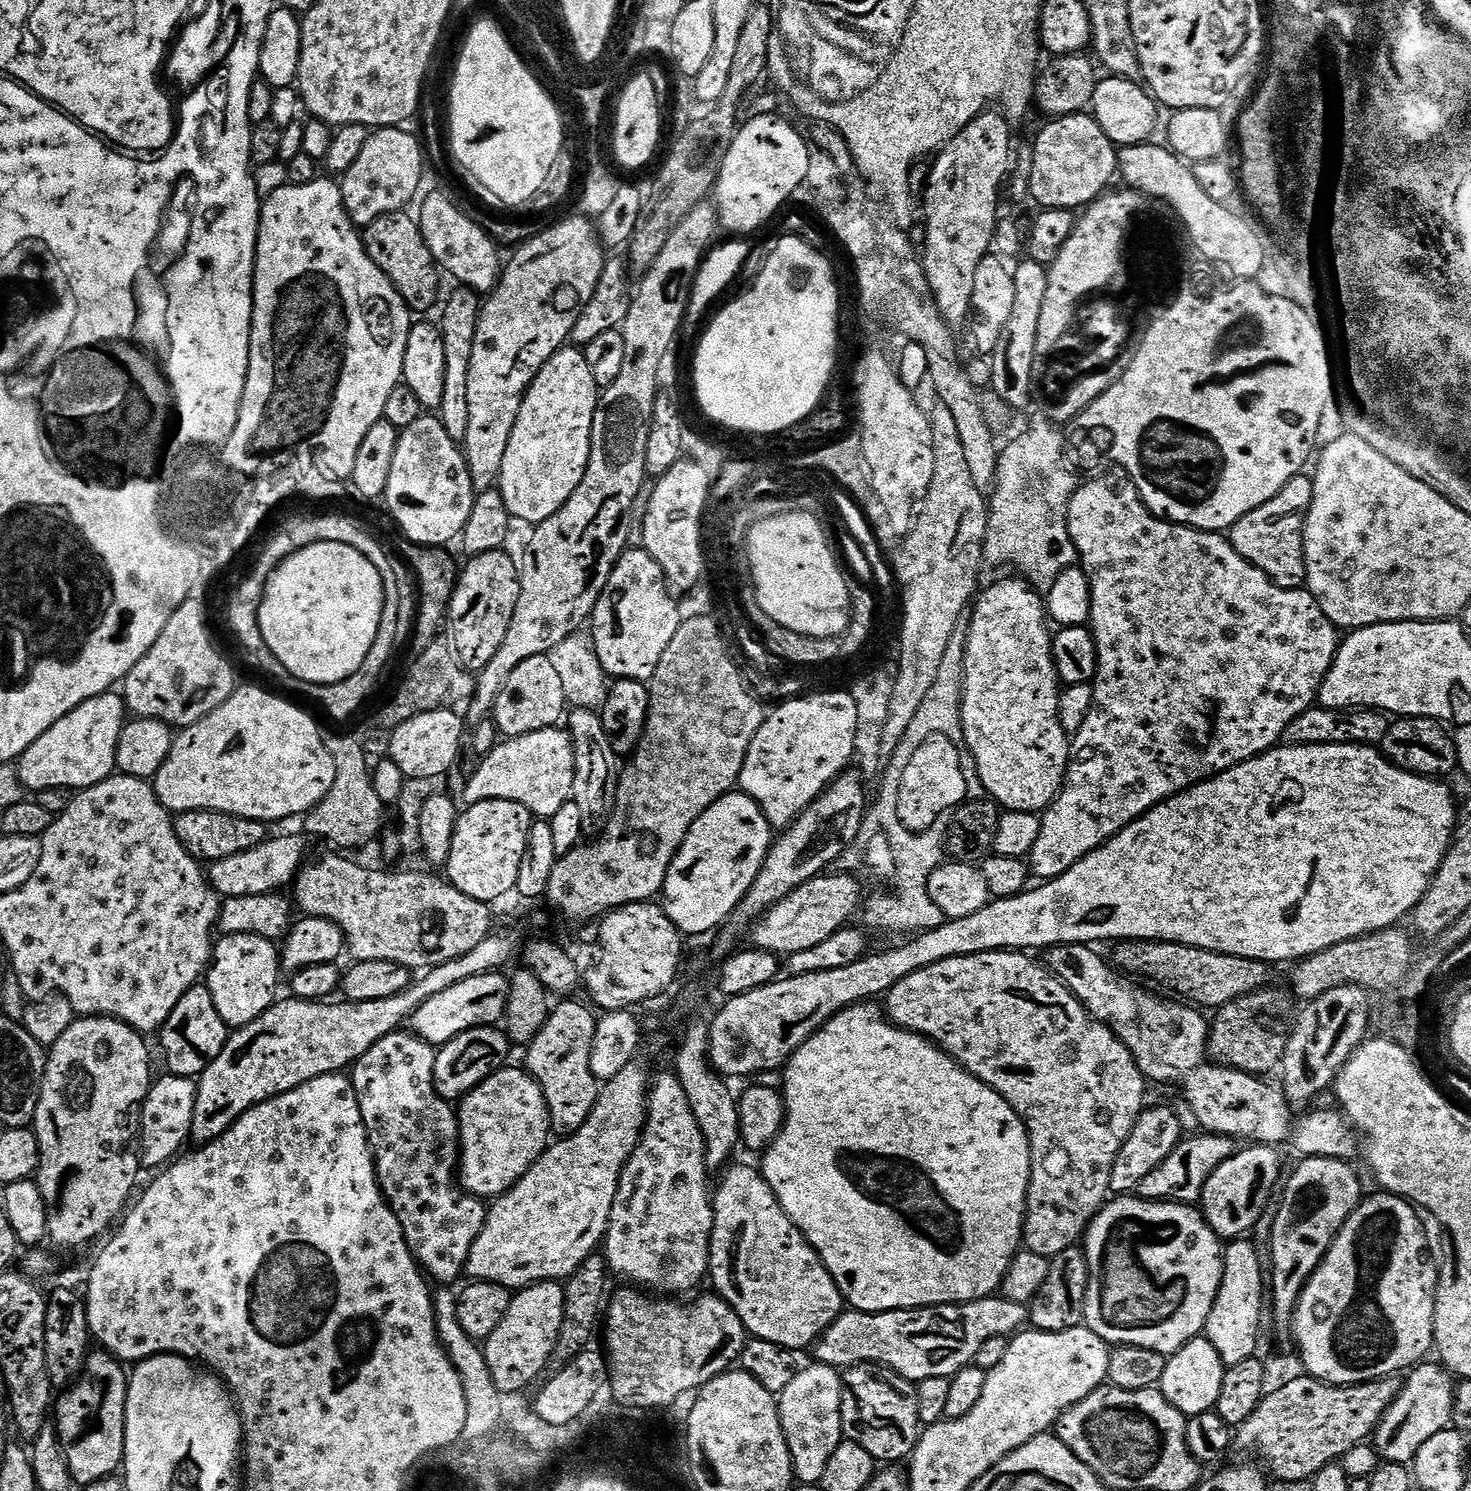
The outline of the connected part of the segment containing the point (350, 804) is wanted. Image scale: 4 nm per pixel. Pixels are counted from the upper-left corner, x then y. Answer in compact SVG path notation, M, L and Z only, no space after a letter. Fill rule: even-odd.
M331 736L325 739L330 756L334 759L335 778L330 793L302 820L303 831L320 836L346 848L356 848L381 835L386 806L374 790L370 763L366 760L363 746L352 736ZM308 831L308 832L307 832Z

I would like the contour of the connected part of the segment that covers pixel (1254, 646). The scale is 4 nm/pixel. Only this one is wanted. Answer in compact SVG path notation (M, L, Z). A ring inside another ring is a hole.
M1108 470L1093 475L1089 480L1092 481L1089 484L1081 483L1072 495L1068 507L1068 533L1076 547L1079 567L1089 580L1092 592L1090 631L1098 654L1092 699L1100 704L1100 712L1104 712L1104 716L1100 716L1100 724L1096 724L1096 728L1092 728L1092 720L1082 722L1084 732L1078 730L1071 737L1068 773L1064 776L1060 795L1040 816L1038 842L1034 842L1030 857L1031 875L1033 872L1037 876L1035 879L1040 882L1066 874L1074 862L1086 858L1086 854L1117 836L1127 824L1149 812L1155 804L1161 804L1201 780L1209 780L1219 772L1230 770L1236 764L1277 747L1283 741L1286 726L1290 726L1298 714L1317 703L1320 687L1334 662L1338 647L1338 629L1330 622L1330 618L1326 618L1326 614L1322 614L1322 606L1318 606L1311 592L1304 588L1278 587L1262 570L1246 562L1246 558L1234 550L1231 539L1219 532L1203 532L1200 528L1187 528L1185 524L1171 524L1169 520L1161 520L1144 505L1144 499L1140 497L1140 492L1127 472Z

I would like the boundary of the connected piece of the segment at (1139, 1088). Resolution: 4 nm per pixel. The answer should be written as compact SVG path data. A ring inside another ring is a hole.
M1020 950L1007 952L979 952L973 956L951 956L934 966L919 968L914 974L902 978L888 992L886 1003L887 1019L891 1020L897 1028L905 1028L907 1032L917 1032L925 1040L931 1040L937 1048L948 1053L957 1064L963 1066L968 1073L990 1086L1018 1114L1018 1118L1026 1126L1028 1141L1032 1147L1032 1177L1028 1183L1027 1216L1024 1222L1023 1247L1034 1254L1042 1254L1046 1257L1062 1254L1062 1250L1073 1247L1083 1237L1088 1224L1096 1216L1096 1213L1104 1207L1110 1196L1110 1174L1114 1170L1114 1158L1118 1158L1118 1150L1130 1138L1130 1130L1138 1122L1138 1118L1144 1113L1146 1101L1144 1101L1144 1086L1146 1079L1139 1072L1130 1050L1120 1041L1105 1024L1096 1021L1084 1008L1078 998L1038 959L1031 960L1031 955Z

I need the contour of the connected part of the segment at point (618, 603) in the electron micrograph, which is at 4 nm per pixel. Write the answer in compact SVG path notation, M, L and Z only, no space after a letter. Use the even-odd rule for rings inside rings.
M632 546L618 558L590 617L598 662L616 680L651 681L666 646L674 642L682 623L677 597L668 588L662 566L643 547Z

